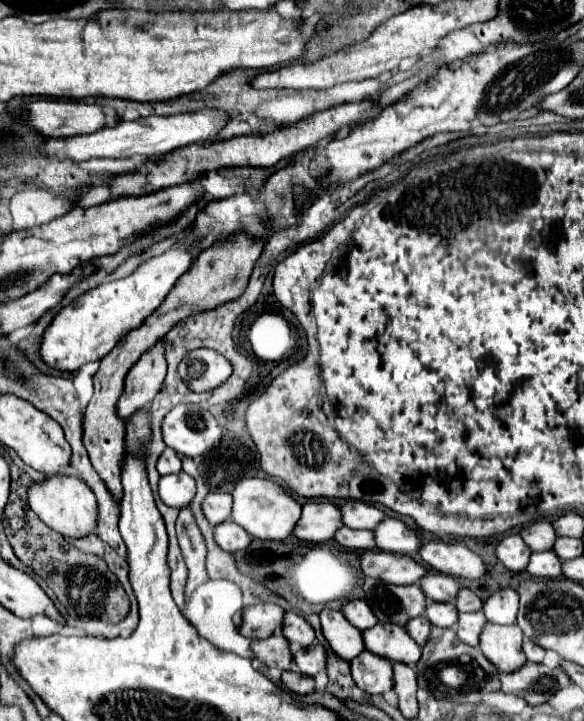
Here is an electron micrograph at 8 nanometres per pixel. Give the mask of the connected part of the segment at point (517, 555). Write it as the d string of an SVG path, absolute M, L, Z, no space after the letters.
M507 535L495 549L497 559L509 569L509 571L523 571L525 563L529 563L529 555L531 551L525 547L525 543L521 543L521 537L515 535Z

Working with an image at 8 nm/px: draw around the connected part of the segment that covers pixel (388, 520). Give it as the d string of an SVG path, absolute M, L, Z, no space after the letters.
M385 517L375 529L375 545L381 551L391 551L391 553L415 553L419 551L419 539L415 537L415 533L401 523L399 519L393 517Z

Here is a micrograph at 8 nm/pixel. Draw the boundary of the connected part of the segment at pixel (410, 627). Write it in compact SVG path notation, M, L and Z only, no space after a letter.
M419 615L417 619L409 619L409 621L403 625L403 629L409 633L409 637L415 639L417 645L423 645L425 639L429 637L431 625L429 625L429 621L427 621L423 615Z

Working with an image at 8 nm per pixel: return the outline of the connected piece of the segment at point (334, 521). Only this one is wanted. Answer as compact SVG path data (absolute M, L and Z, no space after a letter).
M309 501L303 505L303 513L293 529L293 535L307 543L327 543L341 525L341 513L335 503Z

